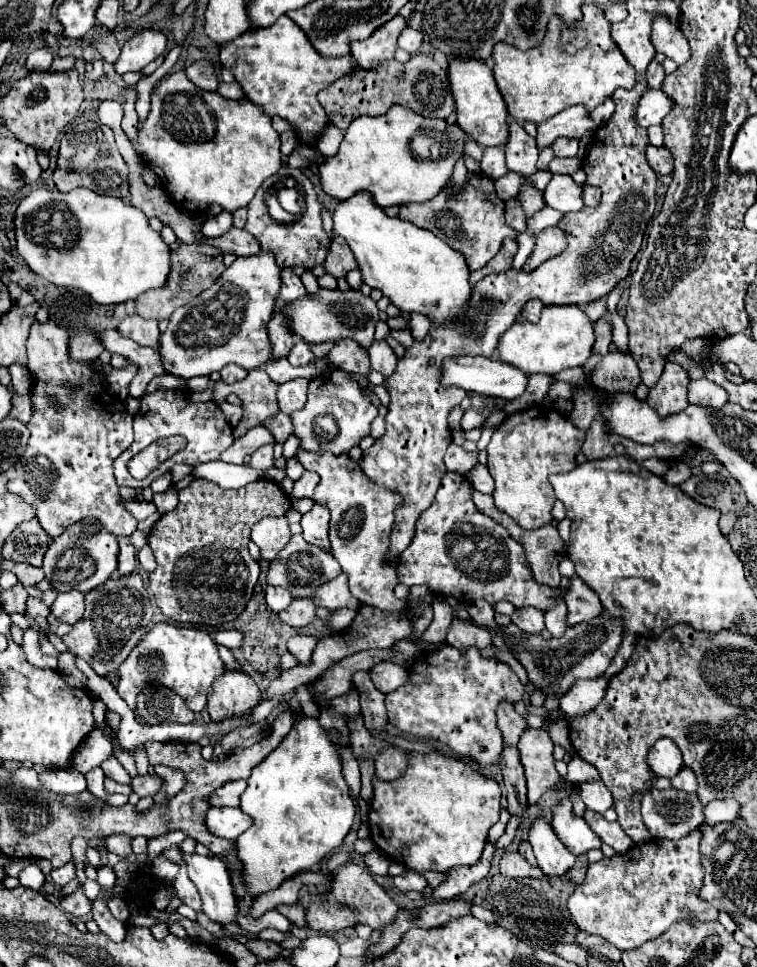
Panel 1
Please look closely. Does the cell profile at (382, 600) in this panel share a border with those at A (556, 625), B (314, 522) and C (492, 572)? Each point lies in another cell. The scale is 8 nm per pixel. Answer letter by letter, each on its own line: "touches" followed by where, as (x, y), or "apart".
A: apart
B: touches (328, 522)
C: touches (396, 572)

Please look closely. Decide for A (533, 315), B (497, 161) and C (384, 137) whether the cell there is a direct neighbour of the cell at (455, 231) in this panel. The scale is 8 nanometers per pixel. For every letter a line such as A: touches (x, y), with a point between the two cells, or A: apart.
A: apart
B: touches (487, 177)
C: touches (426, 200)

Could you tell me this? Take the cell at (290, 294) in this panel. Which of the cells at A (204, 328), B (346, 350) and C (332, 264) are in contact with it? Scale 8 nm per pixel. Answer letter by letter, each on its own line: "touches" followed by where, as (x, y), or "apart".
A: touches (280, 286)
B: apart
C: apart

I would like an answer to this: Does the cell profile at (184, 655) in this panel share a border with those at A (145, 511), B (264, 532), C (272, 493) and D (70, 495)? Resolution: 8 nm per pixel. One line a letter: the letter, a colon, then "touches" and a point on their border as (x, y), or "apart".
A: apart
B: apart
C: touches (194, 626)
D: apart

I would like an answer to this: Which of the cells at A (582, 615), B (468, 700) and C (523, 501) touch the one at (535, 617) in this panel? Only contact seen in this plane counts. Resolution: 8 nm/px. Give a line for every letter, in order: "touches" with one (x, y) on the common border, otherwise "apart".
A: apart
B: apart
C: apart

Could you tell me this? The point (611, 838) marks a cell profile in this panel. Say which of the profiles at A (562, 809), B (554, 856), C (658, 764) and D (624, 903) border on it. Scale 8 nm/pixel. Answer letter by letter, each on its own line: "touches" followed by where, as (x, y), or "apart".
A: touches (592, 830)
B: apart
C: apart
D: touches (626, 850)

